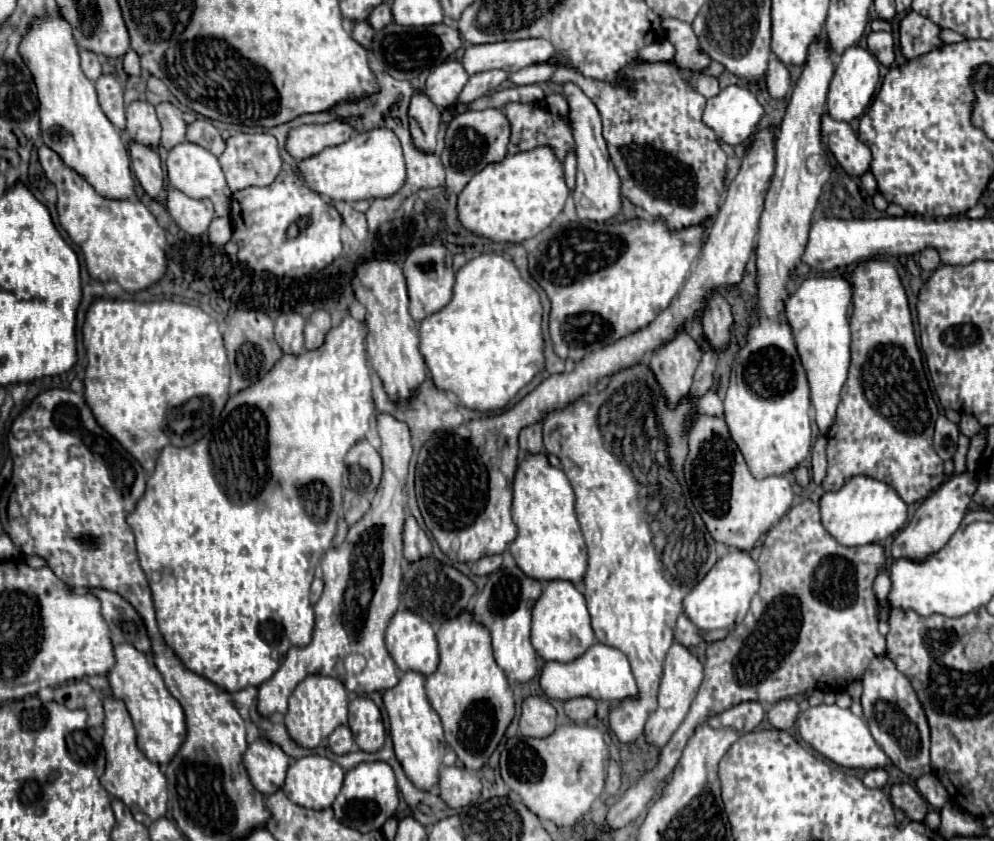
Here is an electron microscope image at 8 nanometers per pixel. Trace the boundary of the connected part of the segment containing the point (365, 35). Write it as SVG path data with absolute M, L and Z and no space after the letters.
M356 22L354 30L352 30L352 38L354 38L356 42L360 42L362 46L370 46L372 36L374 36L374 30L370 28L368 22Z

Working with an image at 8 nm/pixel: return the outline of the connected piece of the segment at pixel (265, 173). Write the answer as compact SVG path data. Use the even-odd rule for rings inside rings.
M260 132L260 134L236 134L226 140L226 150L218 158L220 166L224 170L228 188L232 192L240 192L250 186L268 186L274 182L276 174L282 170L282 158L278 140L272 134Z

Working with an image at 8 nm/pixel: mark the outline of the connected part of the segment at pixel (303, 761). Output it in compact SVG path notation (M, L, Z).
M304 756L286 774L284 794L304 808L322 810L332 806L342 788L344 770L324 756Z

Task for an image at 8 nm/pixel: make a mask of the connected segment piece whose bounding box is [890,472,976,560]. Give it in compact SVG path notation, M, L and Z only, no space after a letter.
M962 472L962 474L954 474L952 478L948 478L928 498L922 500L920 508L914 512L908 526L898 532L898 536L894 538L894 542L890 546L890 556L892 558L922 560L922 558L938 552L950 540L950 536L958 530L958 526L960 526L960 522L962 522L962 518L972 502L974 492L976 492L974 474Z

